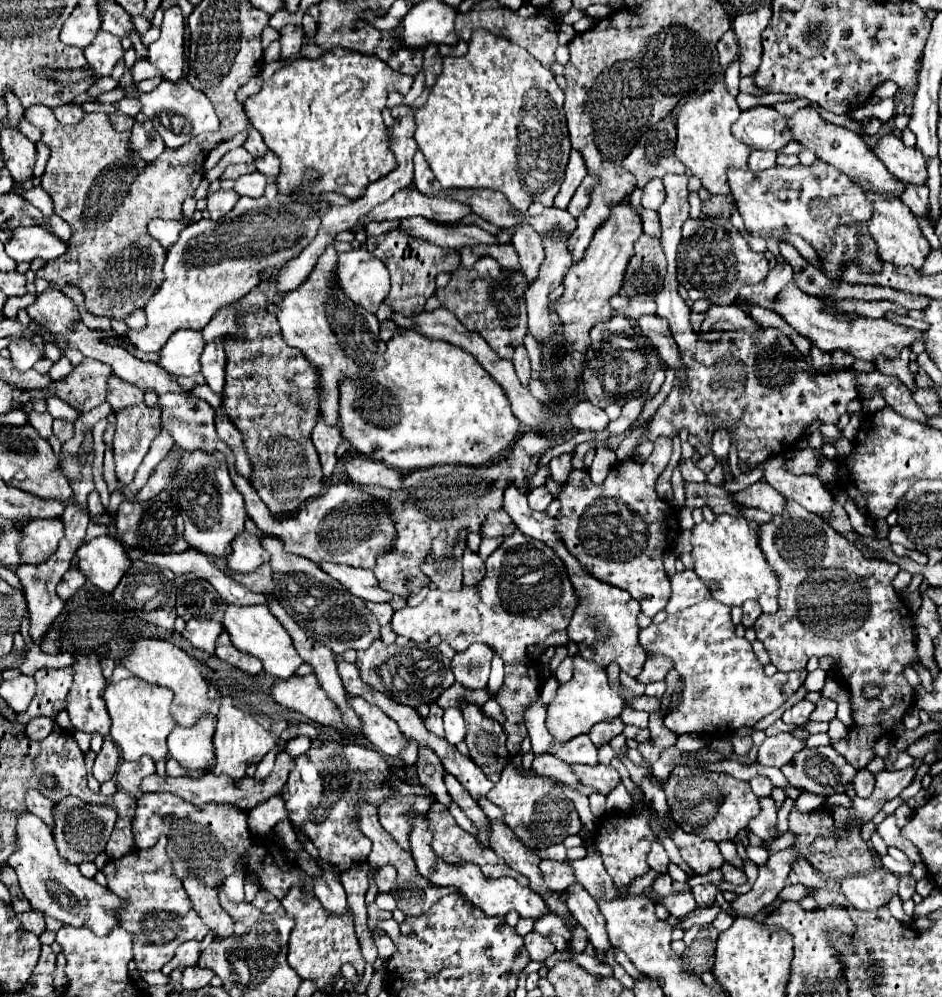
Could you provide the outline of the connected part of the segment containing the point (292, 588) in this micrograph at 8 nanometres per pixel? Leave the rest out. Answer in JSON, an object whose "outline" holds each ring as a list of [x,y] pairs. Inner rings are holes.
{"outline":[[[263,537],[263,547],[271,555],[269,563],[273,567],[275,599],[311,639],[327,645],[333,653],[343,653],[347,649],[367,649],[373,641],[381,639],[381,625],[367,609],[363,599],[351,595],[343,585],[339,585],[339,581],[329,577],[313,561],[291,553],[287,555],[281,539]]]}

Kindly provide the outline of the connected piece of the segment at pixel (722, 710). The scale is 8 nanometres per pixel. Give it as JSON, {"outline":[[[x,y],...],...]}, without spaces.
{"outline":[[[709,597],[673,617],[667,617],[659,625],[651,623],[639,633],[639,643],[643,643],[645,653],[663,653],[671,657],[675,661],[675,671],[683,677],[685,691],[681,701],[677,709],[669,711],[663,719],[665,727],[675,735],[695,731],[699,735],[715,737],[735,733],[743,725],[753,727],[757,721],[777,711],[807,677],[807,669],[767,677],[751,643],[735,635],[729,611],[727,605]]]}

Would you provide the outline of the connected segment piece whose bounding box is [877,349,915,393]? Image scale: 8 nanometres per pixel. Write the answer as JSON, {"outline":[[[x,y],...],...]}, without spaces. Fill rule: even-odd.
{"outline":[[[907,349],[903,353],[899,353],[899,359],[893,359],[891,363],[877,363],[877,369],[885,375],[899,377],[907,385],[907,389],[913,393],[915,391],[915,377],[909,371],[909,355],[911,355],[911,351]]]}

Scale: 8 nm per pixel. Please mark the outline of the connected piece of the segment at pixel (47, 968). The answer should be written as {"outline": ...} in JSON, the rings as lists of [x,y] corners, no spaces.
{"outline":[[[43,945],[39,963],[37,963],[37,967],[35,967],[33,971],[35,971],[35,973],[45,973],[45,975],[49,975],[49,973],[55,971],[55,961],[57,961],[57,955],[53,953],[53,949],[51,949],[49,945]]]}

